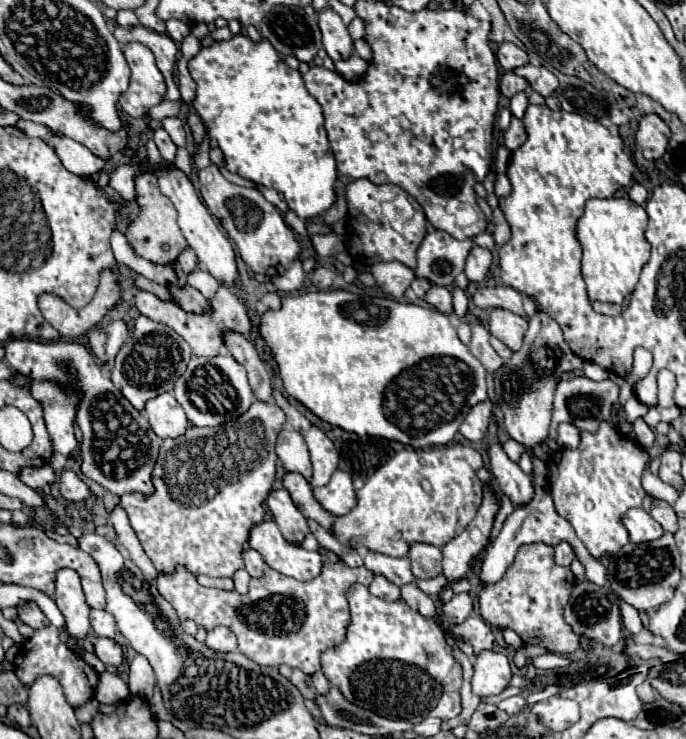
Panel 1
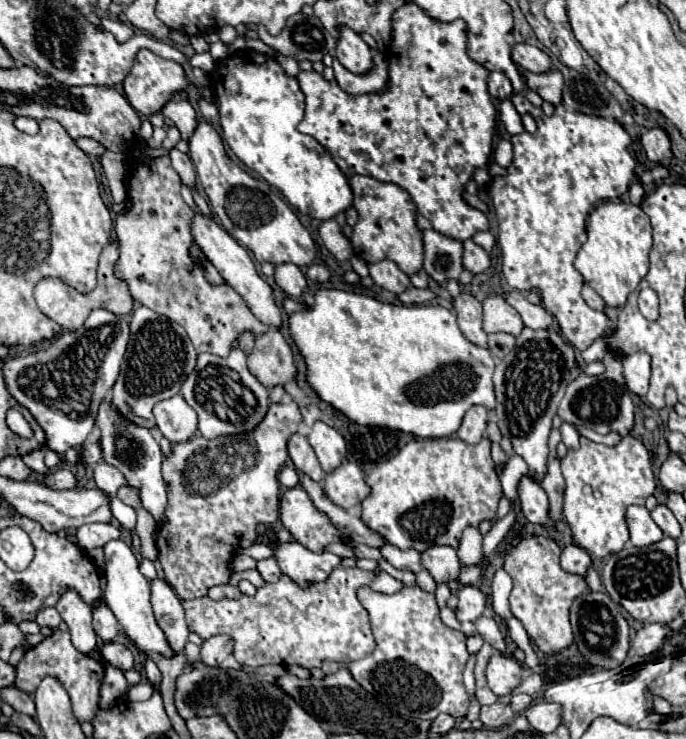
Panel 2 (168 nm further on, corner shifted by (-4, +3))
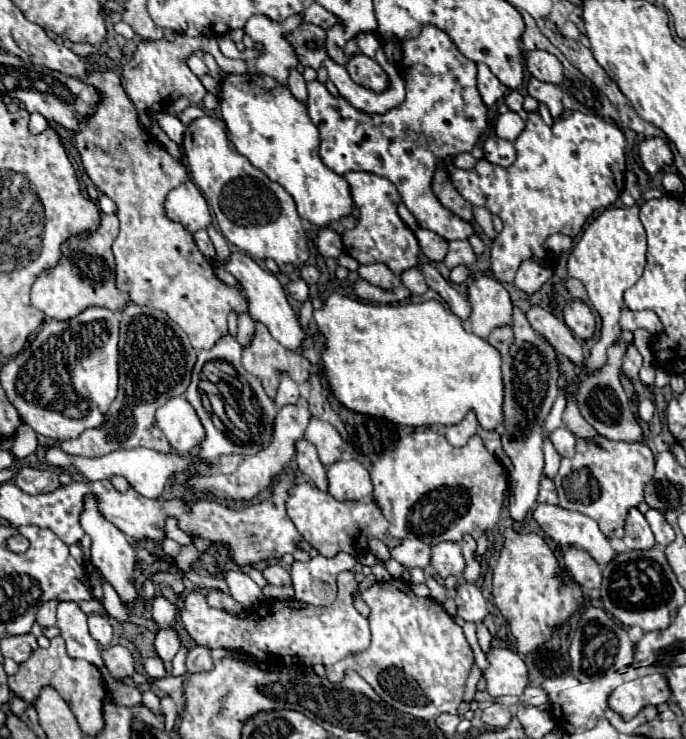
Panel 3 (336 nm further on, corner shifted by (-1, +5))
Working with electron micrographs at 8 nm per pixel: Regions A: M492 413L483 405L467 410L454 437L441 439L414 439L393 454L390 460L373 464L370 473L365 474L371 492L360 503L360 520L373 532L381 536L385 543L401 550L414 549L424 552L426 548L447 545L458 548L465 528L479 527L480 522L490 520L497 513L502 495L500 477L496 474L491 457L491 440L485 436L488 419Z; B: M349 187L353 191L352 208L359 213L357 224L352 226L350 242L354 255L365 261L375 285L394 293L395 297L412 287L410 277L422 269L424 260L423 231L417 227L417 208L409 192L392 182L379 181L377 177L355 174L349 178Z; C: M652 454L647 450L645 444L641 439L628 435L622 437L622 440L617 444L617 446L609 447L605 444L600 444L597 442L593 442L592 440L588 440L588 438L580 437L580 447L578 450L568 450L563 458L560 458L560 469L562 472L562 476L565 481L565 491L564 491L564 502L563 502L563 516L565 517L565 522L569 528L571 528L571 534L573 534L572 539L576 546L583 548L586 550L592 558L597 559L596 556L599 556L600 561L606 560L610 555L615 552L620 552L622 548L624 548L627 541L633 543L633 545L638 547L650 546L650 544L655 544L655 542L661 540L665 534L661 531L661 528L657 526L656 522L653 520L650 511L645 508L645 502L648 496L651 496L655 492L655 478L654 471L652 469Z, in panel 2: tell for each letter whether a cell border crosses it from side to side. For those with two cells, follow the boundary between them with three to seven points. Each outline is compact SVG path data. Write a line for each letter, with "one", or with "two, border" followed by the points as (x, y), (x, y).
A: two, border (484, 435), (475, 443), (466, 443), (455, 436)
B: two, border (368, 265), (381, 259), (391, 259), (409, 277)
C: two, border (643, 505), (631, 504), (625, 510), (624, 518), (630, 540)

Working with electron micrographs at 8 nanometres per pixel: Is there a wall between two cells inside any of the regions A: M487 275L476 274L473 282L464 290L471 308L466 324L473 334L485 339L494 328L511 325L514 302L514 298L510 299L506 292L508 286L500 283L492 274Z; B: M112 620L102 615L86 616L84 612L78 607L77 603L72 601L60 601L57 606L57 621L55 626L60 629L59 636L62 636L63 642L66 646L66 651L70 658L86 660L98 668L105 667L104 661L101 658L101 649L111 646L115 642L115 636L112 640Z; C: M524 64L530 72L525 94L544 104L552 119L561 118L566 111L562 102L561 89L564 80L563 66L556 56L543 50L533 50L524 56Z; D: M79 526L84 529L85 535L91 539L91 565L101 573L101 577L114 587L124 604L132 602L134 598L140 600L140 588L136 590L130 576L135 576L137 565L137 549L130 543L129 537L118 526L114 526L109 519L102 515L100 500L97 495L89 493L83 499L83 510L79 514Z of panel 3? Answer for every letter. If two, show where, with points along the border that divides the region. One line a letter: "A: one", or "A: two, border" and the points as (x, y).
A: one
B: two, border (87, 616), (86, 623), (89, 634), (102, 647)
C: two, border (532, 77), (548, 81), (560, 87)
D: one

